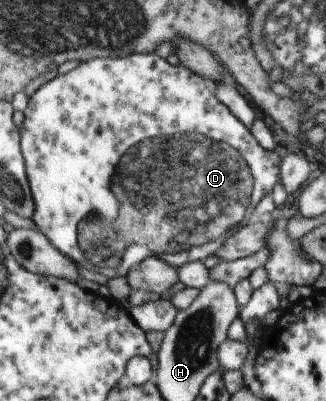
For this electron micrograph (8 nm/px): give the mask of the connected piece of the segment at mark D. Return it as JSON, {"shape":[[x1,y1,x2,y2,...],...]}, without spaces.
{"shape":[[131,53,119,58,95,58,95,60,81,62,73,70,55,76,35,90,28,98,27,106,22,113,19,148,21,148,28,187,33,199,33,214,30,219,35,228,75,265,89,268,89,262,87,262,89,260,92,264,101,264,100,268,97,268,99,272,103,272,103,265,111,268,111,276,118,276,115,278,125,276,133,266,137,266,141,260,145,260,152,254,173,268,193,261,204,261,207,256,215,259,215,252,223,246,231,234,235,234,239,228,247,224,259,200,265,194,270,194,272,188,278,183,279,164,282,158,277,156,275,151,265,150,259,146,248,126,235,117,222,101,218,100,205,79,181,64,167,63,164,58,159,58,154,53]]}

